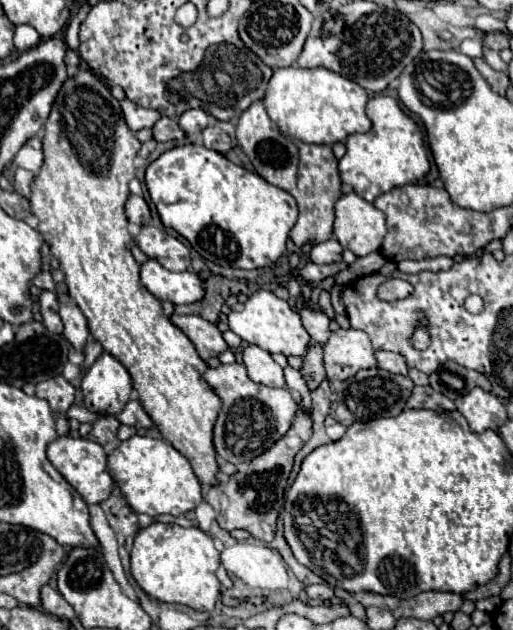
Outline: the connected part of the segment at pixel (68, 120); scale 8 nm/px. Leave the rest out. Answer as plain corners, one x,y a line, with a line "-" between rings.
79,66
61,86
51,114
45,122
43,136
43,166
39,176
35,176
31,192
31,210
39,220
39,234
49,244
51,254
59,260
65,274
67,294
79,306
87,318
89,332
101,346
121,360
127,372
133,378
133,386
139,392
141,406
153,418
161,436
169,440
193,466
197,478
203,484
217,484
217,460
215,448
211,444
211,432
221,408
219,396
215,396
207,384
203,384
201,374
207,370
207,364
197,356
195,346
187,336
165,318
161,302
151,296
139,280
139,264
131,254
133,236
127,230
125,202
129,198
129,180
135,178
135,156
141,148
141,142
127,128
119,102
111,96
109,86
87,66

